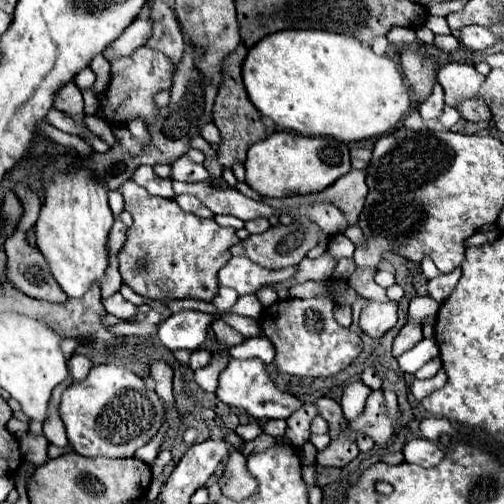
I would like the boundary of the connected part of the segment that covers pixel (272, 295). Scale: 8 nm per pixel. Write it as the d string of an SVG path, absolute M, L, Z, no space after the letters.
M263 287L261 291L259 291L259 295L257 295L257 299L261 301L261 305L267 309L267 307L271 307L273 303L277 303L279 299L277 299L277 291L273 289L273 287Z

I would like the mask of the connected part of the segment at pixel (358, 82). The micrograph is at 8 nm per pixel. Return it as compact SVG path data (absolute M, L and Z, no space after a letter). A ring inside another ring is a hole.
M289 29L261 39L261 43L249 51L249 57L243 63L243 83L251 103L261 115L271 117L283 129L307 137L325 135L339 141L381 137L393 131L395 125L405 119L411 107L407 81L393 59L387 55L375 55L371 47L365 47L361 41L331 31Z

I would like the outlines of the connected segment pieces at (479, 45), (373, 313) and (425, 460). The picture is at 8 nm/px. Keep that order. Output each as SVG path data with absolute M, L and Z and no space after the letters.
M469 25L469 27L463 27L461 29L461 41L471 51L483 51L483 49L489 49L495 43L499 43L499 37L493 31L489 31L487 27Z
M367 301L361 309L359 327L369 337L383 337L397 323L397 305L395 303L379 303Z
M423 437L411 439L403 447L403 455L405 455L407 463L417 463L421 467L433 467L445 457L443 449L437 443L429 441L429 439L423 439Z

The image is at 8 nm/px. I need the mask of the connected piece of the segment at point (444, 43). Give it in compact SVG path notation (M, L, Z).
M435 35L435 45L449 53L449 51L457 49L457 39L453 35Z

